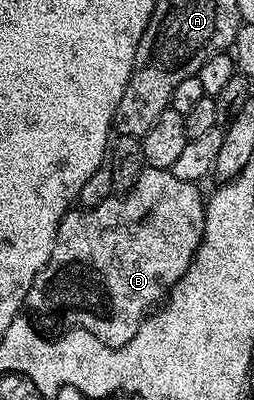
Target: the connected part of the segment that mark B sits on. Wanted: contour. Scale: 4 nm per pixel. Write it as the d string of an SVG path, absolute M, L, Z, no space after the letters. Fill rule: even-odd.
M144 168L142 175L129 192L107 197L92 209L82 207L68 209L67 214L63 216L57 227L57 235L49 259L45 263L45 267L41 267L41 271L33 279L33 287L29 287L29 295L26 299L29 309L31 305L31 309L35 313L63 313L64 319L68 321L66 323L68 326L89 331L107 345L124 345L129 339L133 339L133 335L139 330L142 321L164 300L171 288L182 279L189 263L195 258L195 252L203 238L203 218L205 216L205 197L204 194L199 194L199 188L200 186L196 182L177 179L169 169Z

